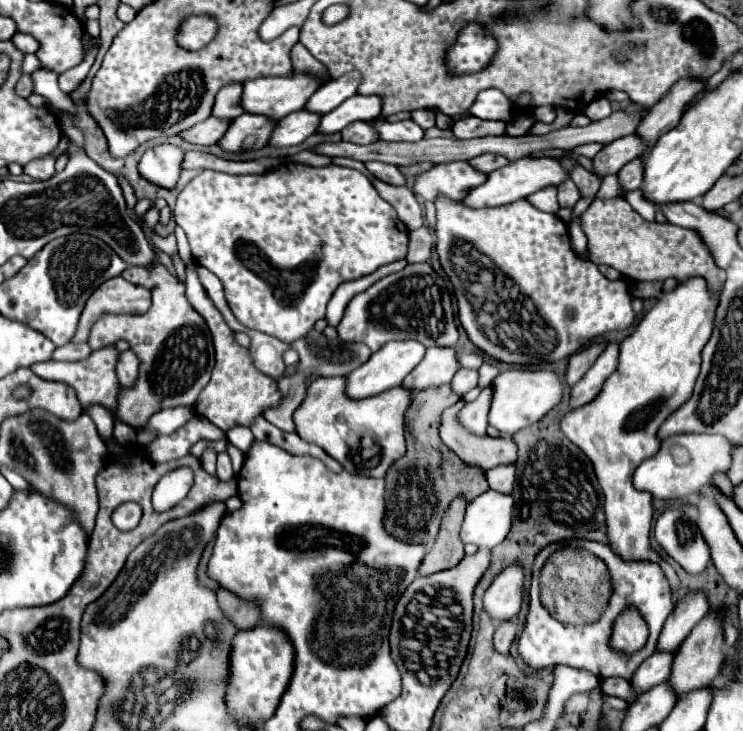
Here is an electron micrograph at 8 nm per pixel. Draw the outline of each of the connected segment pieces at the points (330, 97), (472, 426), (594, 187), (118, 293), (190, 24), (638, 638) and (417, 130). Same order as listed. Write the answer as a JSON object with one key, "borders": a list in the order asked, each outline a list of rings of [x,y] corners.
{"borders":[[[[346,73],[340,79],[328,81],[322,85],[306,103],[306,111],[326,115],[332,109],[336,109],[340,103],[344,103],[348,97],[356,95],[356,89],[360,85],[360,75],[358,73]]],[[[490,387],[482,389],[480,397],[472,403],[466,403],[466,407],[462,407],[462,411],[458,413],[458,423],[462,423],[462,427],[466,427],[468,431],[474,431],[474,435],[486,435],[486,427],[488,427],[488,409],[490,409]]],[[[578,165],[578,167],[574,167],[574,171],[570,173],[570,177],[576,183],[576,187],[578,187],[578,191],[580,191],[582,197],[588,197],[588,199],[596,197],[602,181],[594,173],[590,173],[588,169],[584,169],[582,165]]],[[[112,277],[106,283],[102,283],[92,297],[88,299],[78,331],[72,338],[72,343],[86,342],[90,335],[90,327],[106,313],[118,313],[118,315],[142,315],[150,309],[150,291],[138,285],[128,283],[122,277]]],[[[206,15],[190,17],[182,23],[182,29],[178,33],[178,43],[188,51],[198,51],[212,41],[212,37],[216,35],[216,29],[218,25],[212,17],[206,17]]],[[[626,609],[614,623],[614,633],[612,633],[612,647],[618,651],[638,651],[648,639],[648,627],[642,619],[642,615],[634,609]]],[[[398,121],[398,123],[374,123],[380,137],[384,141],[406,141],[406,143],[416,143],[422,141],[424,129],[416,125],[414,121]]]]}

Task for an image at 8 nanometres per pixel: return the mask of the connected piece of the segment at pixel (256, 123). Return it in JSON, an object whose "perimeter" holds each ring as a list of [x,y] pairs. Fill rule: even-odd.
{"perimeter":[[[242,113],[238,119],[234,119],[228,125],[226,135],[222,135],[222,139],[216,145],[232,153],[248,151],[248,149],[262,149],[268,143],[274,125],[276,123],[270,121],[268,117]]]}

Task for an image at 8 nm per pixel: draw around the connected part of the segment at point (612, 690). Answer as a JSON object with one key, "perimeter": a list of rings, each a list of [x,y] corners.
{"perimeter":[[[621,677],[603,679],[601,691],[607,695],[624,699],[629,704],[634,703],[638,699],[638,695],[632,691],[630,683]]]}

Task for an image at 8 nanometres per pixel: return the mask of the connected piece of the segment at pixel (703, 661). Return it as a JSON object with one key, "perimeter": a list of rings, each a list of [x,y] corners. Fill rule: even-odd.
{"perimeter":[[[710,613],[708,617],[704,617],[690,631],[690,635],[682,641],[682,645],[674,653],[672,673],[668,677],[668,683],[674,689],[676,697],[680,699],[682,695],[686,695],[690,691],[698,691],[698,689],[710,687],[712,685],[712,679],[720,673],[724,659],[726,659],[726,653],[724,653],[724,637],[722,637],[720,615],[718,613]]]}

